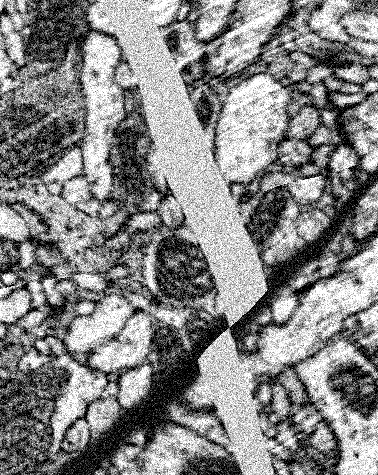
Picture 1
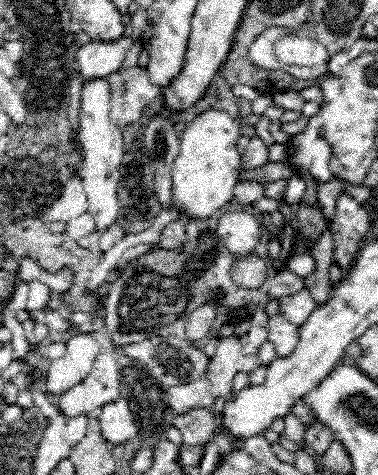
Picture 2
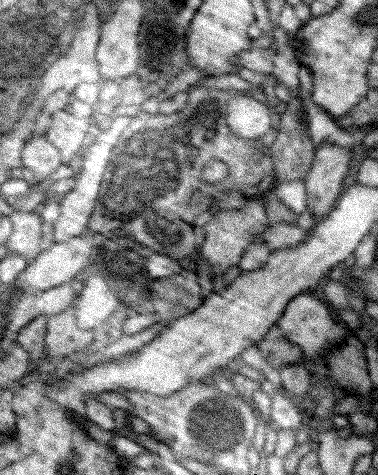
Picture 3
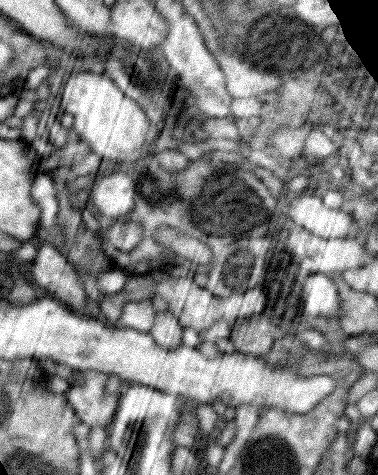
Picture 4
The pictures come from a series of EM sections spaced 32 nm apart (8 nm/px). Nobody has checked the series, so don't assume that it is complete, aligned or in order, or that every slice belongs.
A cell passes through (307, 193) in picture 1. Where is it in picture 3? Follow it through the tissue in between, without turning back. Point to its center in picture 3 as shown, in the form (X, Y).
(248, 120)

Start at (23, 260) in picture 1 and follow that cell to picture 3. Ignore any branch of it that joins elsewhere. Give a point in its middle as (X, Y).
(42, 156)

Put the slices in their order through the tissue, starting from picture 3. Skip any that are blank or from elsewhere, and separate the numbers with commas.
3, 4, 2, 1

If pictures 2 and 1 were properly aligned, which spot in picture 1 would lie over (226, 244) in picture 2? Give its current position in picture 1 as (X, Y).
(293, 195)

